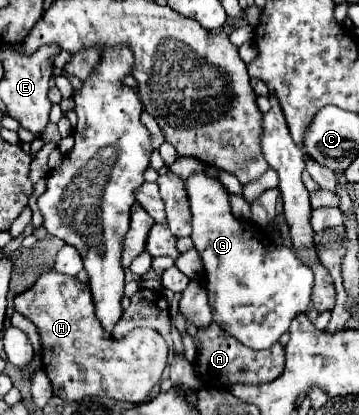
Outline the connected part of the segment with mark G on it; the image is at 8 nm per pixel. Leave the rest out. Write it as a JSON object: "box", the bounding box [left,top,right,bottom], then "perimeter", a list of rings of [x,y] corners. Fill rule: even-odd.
{"box":[185,172,313,350],"perimeter":[[[197,172],[185,182],[193,212],[191,240],[205,268],[205,288],[213,322],[253,350],[273,346],[289,330],[291,320],[305,312],[313,286],[313,272],[287,246],[267,242],[261,232],[237,220],[229,210],[229,196],[219,180]]]}

